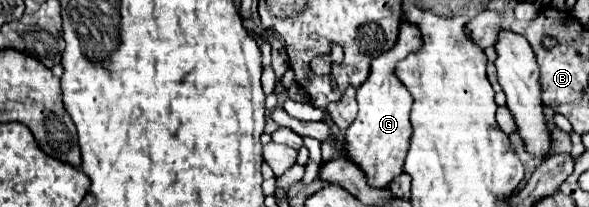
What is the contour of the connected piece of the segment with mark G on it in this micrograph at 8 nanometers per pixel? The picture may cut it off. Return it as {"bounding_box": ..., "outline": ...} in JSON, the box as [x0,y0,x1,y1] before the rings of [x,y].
{"bounding_box":[345,21,421,187],"outline":[[[403,21],[393,49],[373,59],[367,81],[357,89],[359,115],[347,129],[345,151],[347,157],[365,171],[371,187],[385,187],[403,171],[403,159],[411,139],[411,93],[405,89],[405,85],[401,85],[399,77],[395,75],[395,67],[397,61],[403,61],[409,53],[417,53],[417,49],[421,49],[421,35],[417,29],[413,29],[413,25],[405,25]]]}

